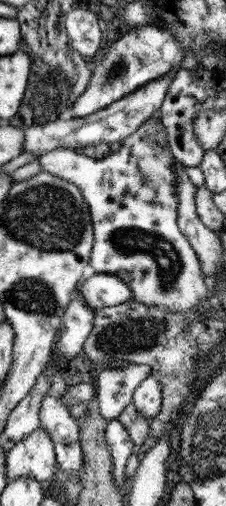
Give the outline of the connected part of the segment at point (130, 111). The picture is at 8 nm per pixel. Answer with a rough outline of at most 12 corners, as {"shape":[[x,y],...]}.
{"shape":[[180,69],[83,118],[26,128],[23,153],[121,141],[158,114]]}

